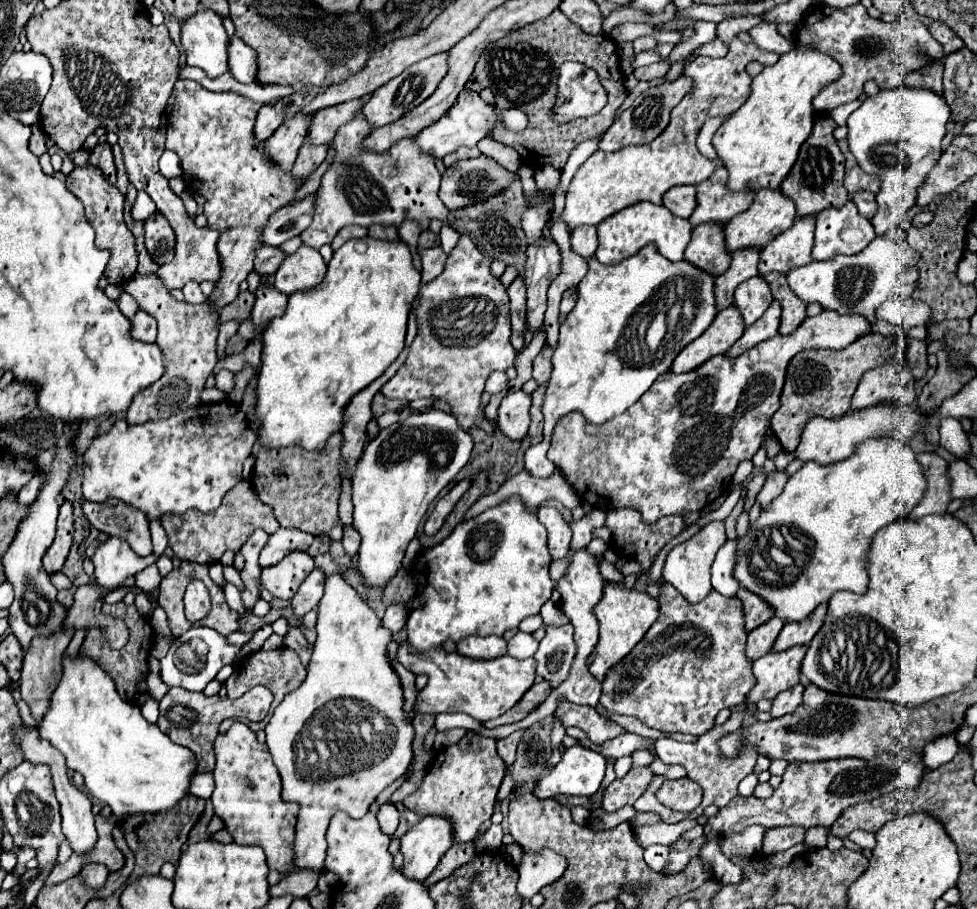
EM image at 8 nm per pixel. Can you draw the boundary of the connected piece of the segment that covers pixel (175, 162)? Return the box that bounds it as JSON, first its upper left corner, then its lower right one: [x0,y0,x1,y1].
[160,149,180,179]

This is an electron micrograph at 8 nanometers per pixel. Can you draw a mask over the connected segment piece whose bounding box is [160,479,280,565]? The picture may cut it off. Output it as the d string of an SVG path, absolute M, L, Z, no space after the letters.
M242 479L224 495L222 505L212 513L202 513L196 509L188 509L186 513L166 513L162 519L162 527L168 535L168 545L174 551L174 557L198 561L198 563L216 563L224 555L224 551L238 551L246 539L252 535L254 529L264 529L268 533L276 533L280 529L280 523L274 515L274 509L258 499L258 495L252 491L252 483Z

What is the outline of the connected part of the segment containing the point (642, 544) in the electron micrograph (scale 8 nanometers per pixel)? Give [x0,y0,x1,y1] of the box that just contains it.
[606,507,684,573]

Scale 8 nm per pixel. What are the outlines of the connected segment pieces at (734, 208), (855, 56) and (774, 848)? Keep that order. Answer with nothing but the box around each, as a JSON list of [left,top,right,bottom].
[[690,167,754,227],[796,3,944,113],[762,827,804,855]]

